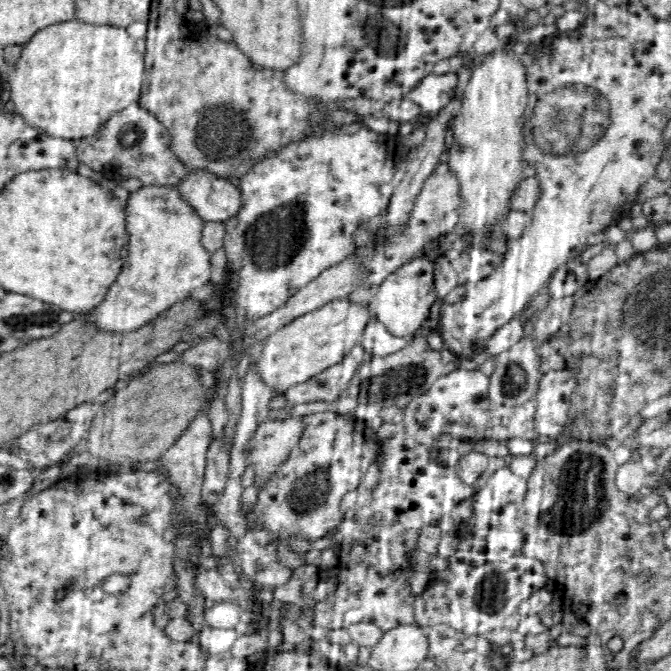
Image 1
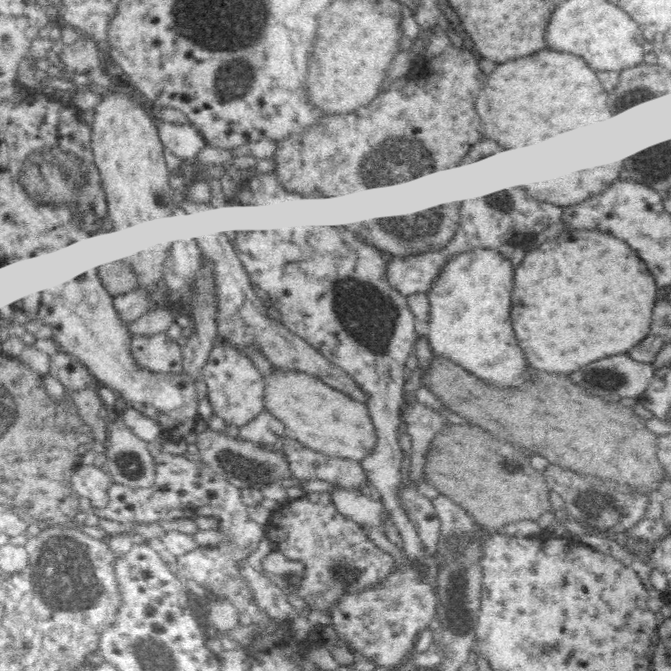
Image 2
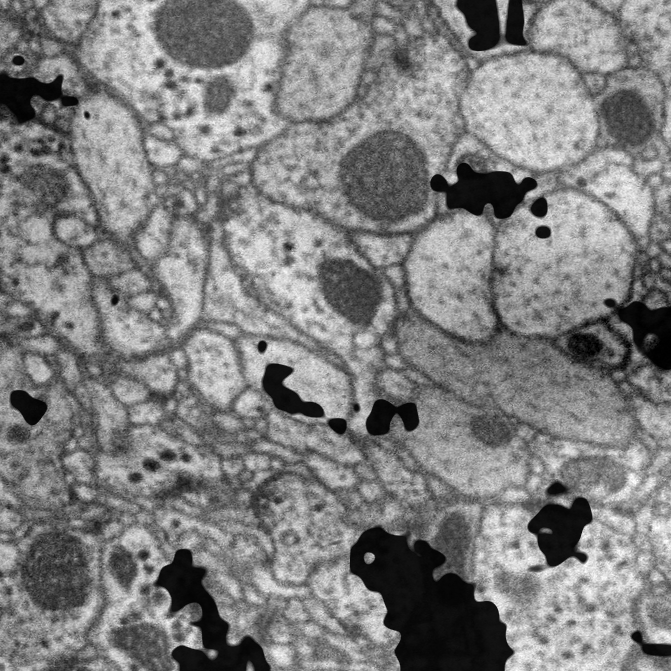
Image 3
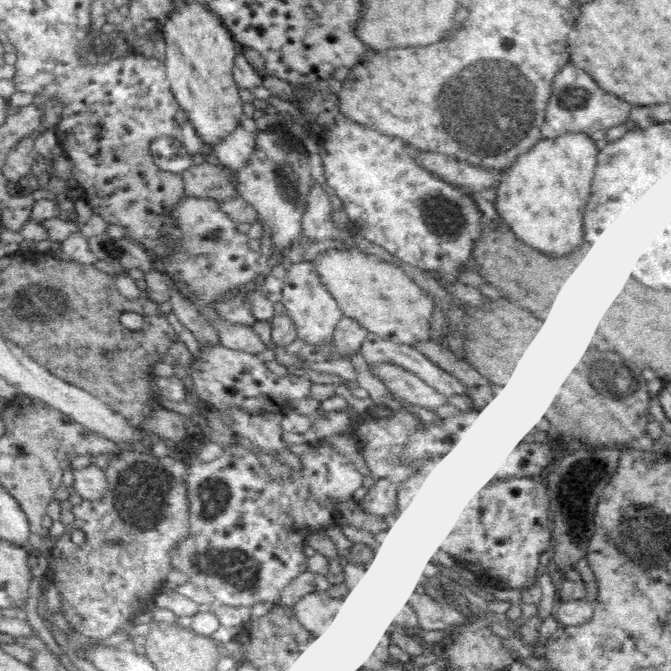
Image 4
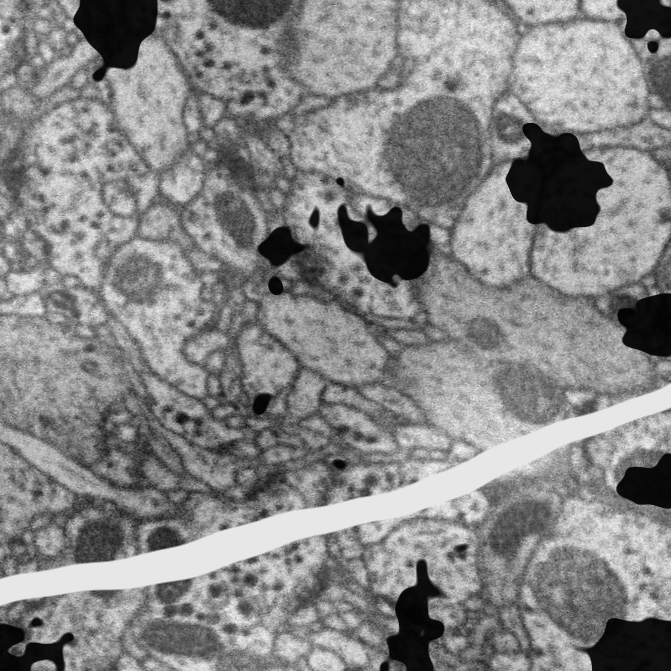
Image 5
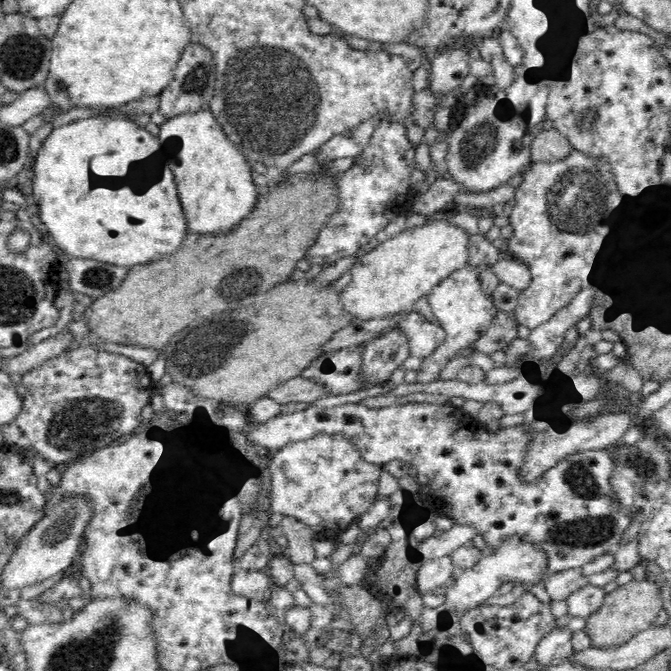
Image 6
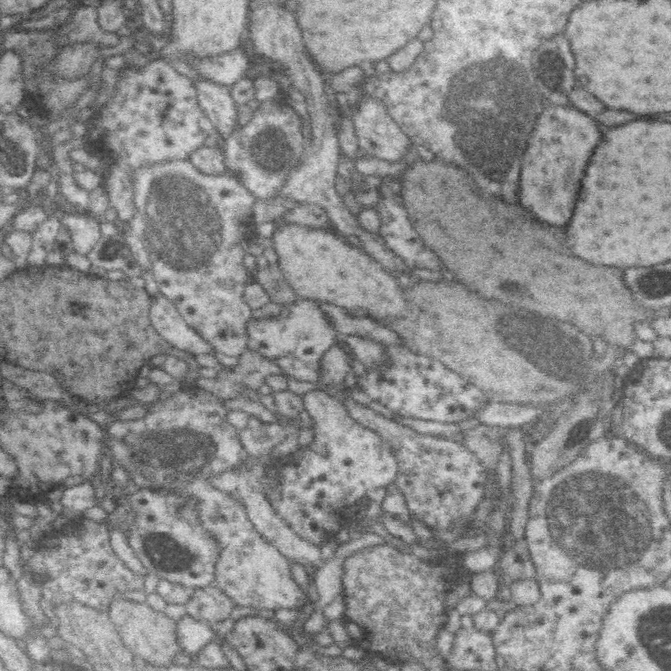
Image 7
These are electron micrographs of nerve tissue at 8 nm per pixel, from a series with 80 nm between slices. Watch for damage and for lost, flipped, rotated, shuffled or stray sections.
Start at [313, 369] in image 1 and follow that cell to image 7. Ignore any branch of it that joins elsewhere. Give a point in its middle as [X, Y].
[318, 266]

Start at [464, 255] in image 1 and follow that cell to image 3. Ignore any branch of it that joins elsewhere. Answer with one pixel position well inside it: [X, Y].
[132, 332]

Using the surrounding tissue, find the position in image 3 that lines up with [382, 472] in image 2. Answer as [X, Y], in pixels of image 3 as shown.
[369, 444]

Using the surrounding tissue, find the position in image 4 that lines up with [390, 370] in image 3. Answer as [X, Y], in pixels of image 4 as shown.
[480, 293]

